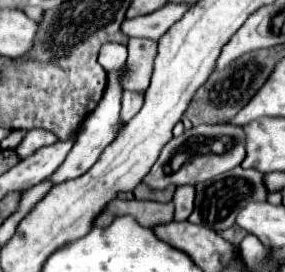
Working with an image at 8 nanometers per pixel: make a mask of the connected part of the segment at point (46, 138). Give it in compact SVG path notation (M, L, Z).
M30 129L28 133L26 133L26 137L20 141L20 145L16 147L16 155L20 157L20 159L26 159L28 155L32 155L36 149L40 149L40 147L44 147L44 145L52 145L52 143L56 143L58 141L58 137L54 135L54 133L50 133L50 131L46 131L46 129Z

